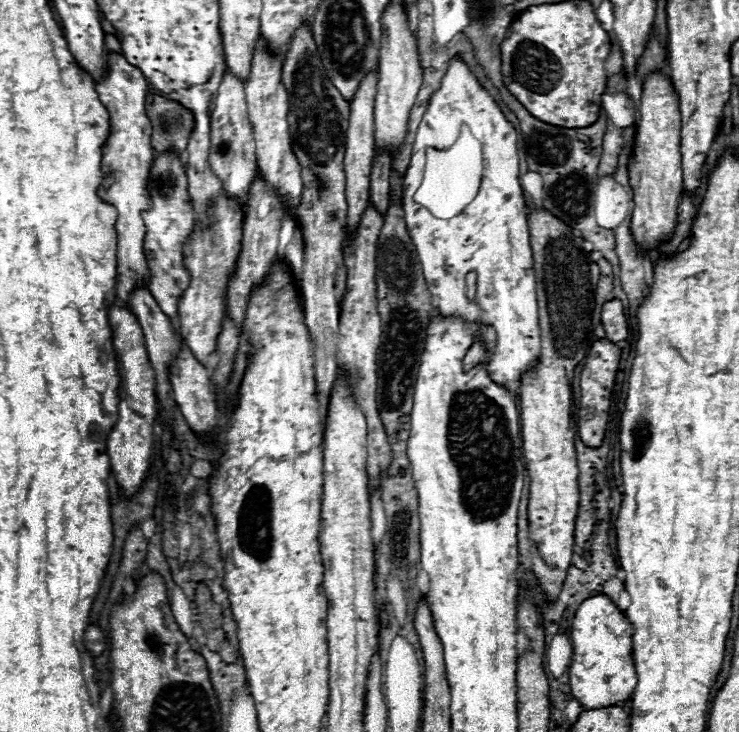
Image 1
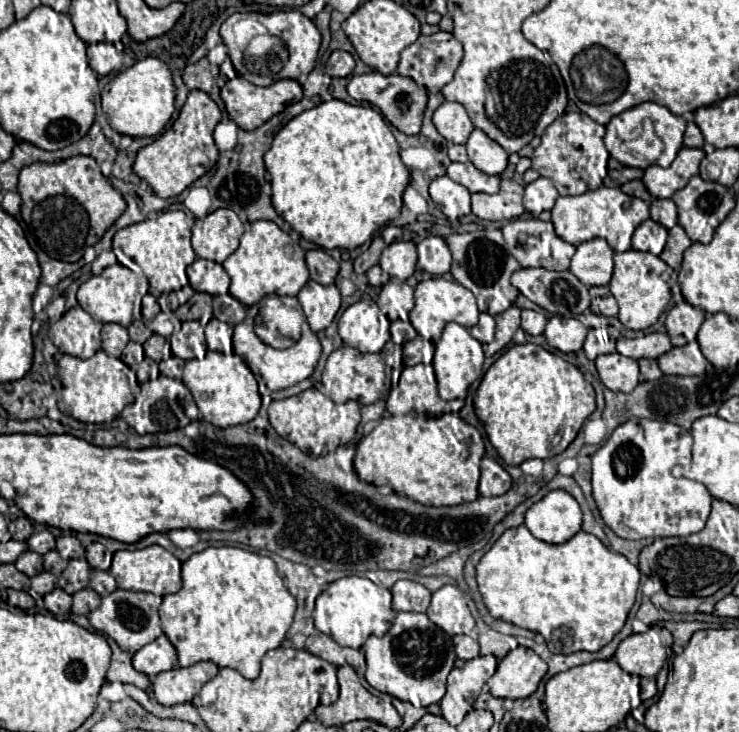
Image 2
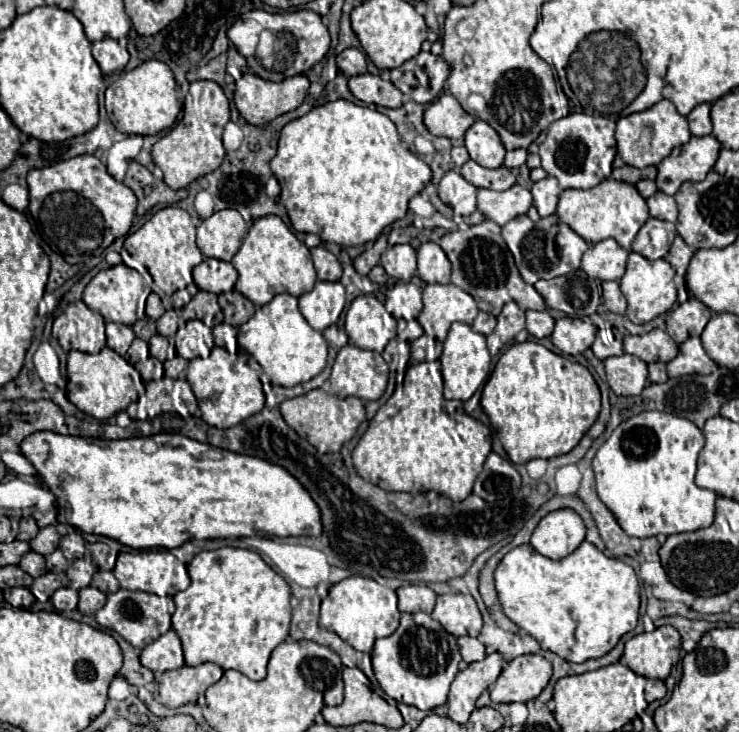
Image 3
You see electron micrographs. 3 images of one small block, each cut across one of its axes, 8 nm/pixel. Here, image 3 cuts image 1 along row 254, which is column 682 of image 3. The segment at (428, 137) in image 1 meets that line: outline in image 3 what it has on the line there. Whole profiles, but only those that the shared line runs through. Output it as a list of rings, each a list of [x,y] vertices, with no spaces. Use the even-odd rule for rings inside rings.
[[[640,412],[622,422],[598,448],[592,460],[598,498],[628,536],[670,536],[708,528],[714,522],[716,492],[694,484],[696,458],[702,446],[702,430],[686,418],[666,412]]]

